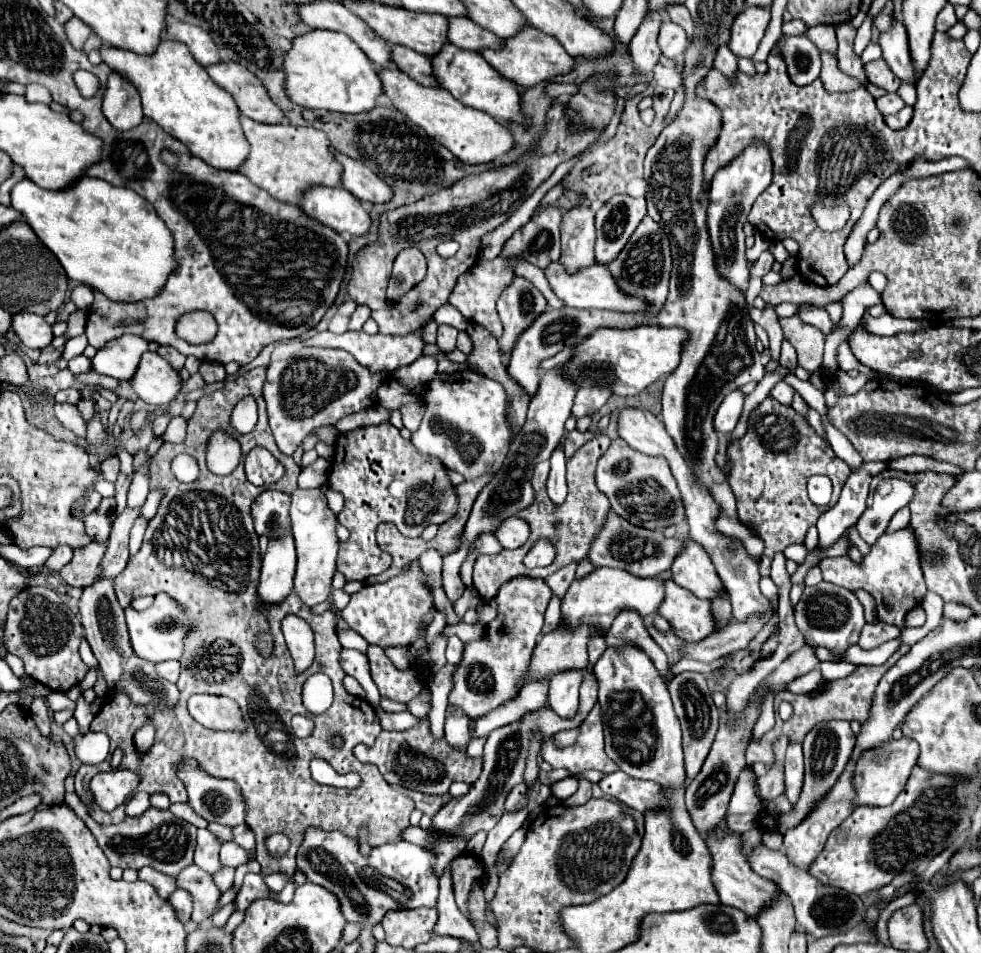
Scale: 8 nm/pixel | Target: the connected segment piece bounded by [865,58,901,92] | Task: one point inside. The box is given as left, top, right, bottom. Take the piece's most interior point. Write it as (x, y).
(878, 72)

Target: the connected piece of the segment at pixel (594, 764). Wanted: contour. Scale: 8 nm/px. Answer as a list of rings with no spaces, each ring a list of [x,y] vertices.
[[[599,703],[587,714],[585,722],[581,724],[581,734],[571,748],[557,750],[551,744],[551,738],[543,740],[543,760],[553,768],[565,768],[573,774],[581,774],[585,770],[599,770],[603,774],[609,774],[617,770],[617,764],[611,762],[611,758],[607,758],[603,750],[603,724]]]

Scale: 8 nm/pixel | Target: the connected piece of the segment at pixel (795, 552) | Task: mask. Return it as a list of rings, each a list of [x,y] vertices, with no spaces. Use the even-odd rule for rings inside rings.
[[[791,544],[783,554],[785,554],[787,558],[791,558],[791,560],[795,560],[795,562],[801,564],[807,556],[807,548],[805,548],[805,544]]]

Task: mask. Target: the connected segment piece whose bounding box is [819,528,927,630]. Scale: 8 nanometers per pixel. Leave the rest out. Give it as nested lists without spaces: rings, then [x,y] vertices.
[[[903,528],[895,534],[883,534],[873,546],[867,556],[863,556],[861,562],[851,562],[849,552],[845,556],[837,558],[825,558],[819,564],[823,572],[823,580],[843,586],[847,590],[863,588],[867,590],[875,602],[877,602],[877,614],[879,620],[885,624],[893,624],[899,630],[905,628],[905,616],[909,610],[917,608],[921,600],[925,598],[925,580],[919,566],[919,554],[917,554],[917,542],[915,536]]]

